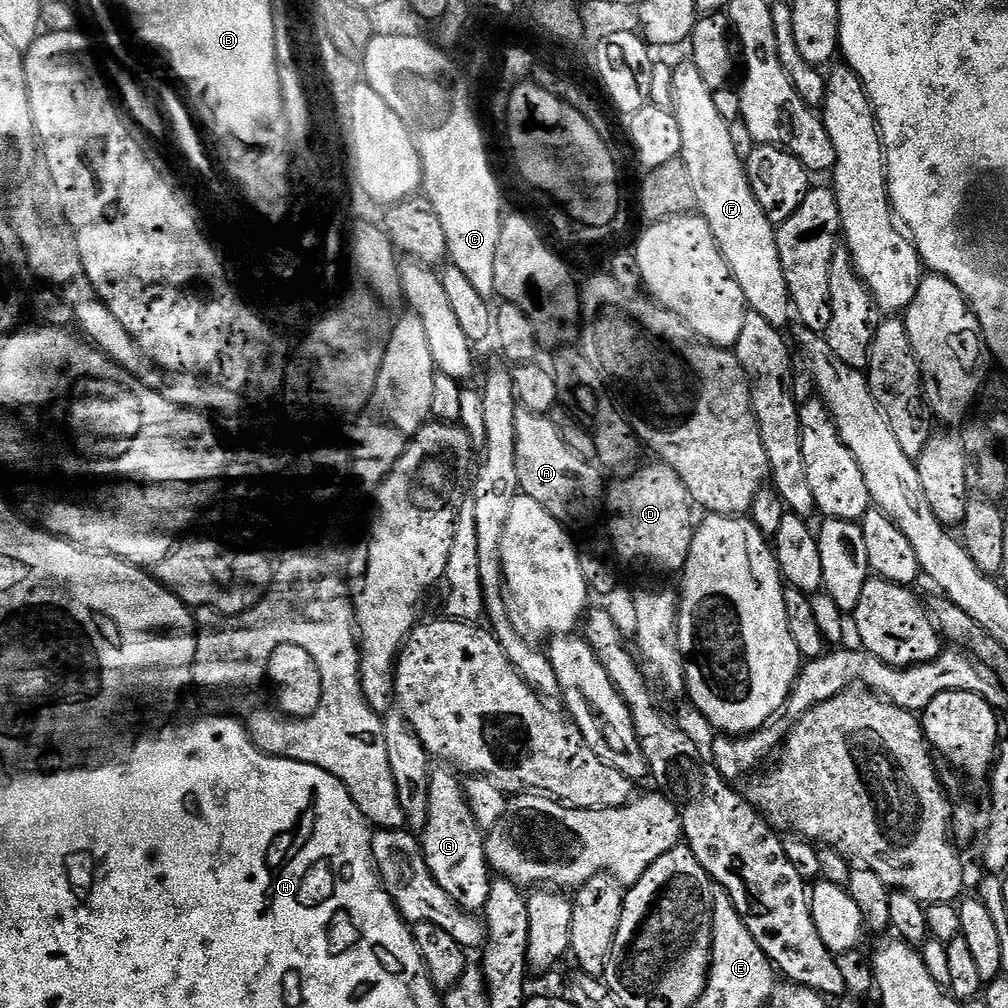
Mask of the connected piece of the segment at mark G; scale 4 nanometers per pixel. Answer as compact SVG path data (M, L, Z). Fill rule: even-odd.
M440 766L437 772L435 769L429 775L428 821L422 833L422 847L426 858L426 866L430 870L430 874L434 874L438 886L442 886L442 890L446 890L446 894L450 894L450 898L461 911L480 914L483 913L486 906L486 898L490 898L490 886L494 876L488 867L488 859L484 849L485 833L476 822L476 816L472 813L467 796L464 795L464 784L459 778L461 779L455 771L444 766Z

